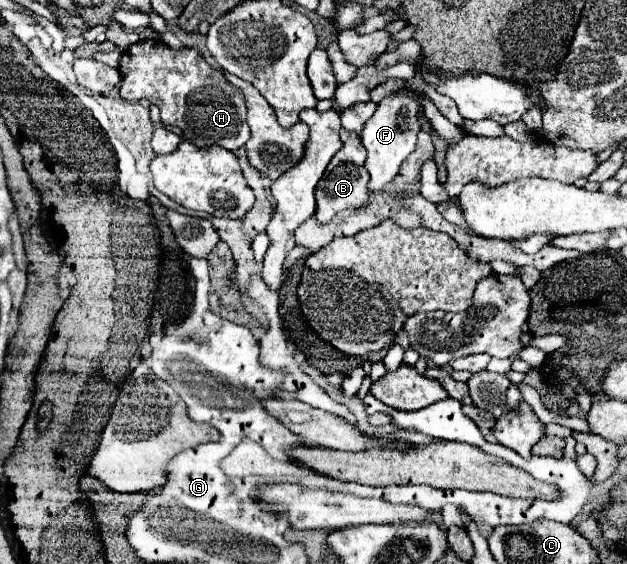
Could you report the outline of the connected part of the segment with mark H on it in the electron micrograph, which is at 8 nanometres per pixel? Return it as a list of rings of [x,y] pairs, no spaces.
[[[139,41],[123,53],[119,71],[123,77],[121,97],[127,101],[147,97],[161,109],[165,125],[175,125],[183,131],[183,141],[191,141],[197,147],[219,145],[227,151],[235,151],[247,143],[251,133],[243,95],[221,73],[215,73],[195,49],[173,51],[157,41]]]

